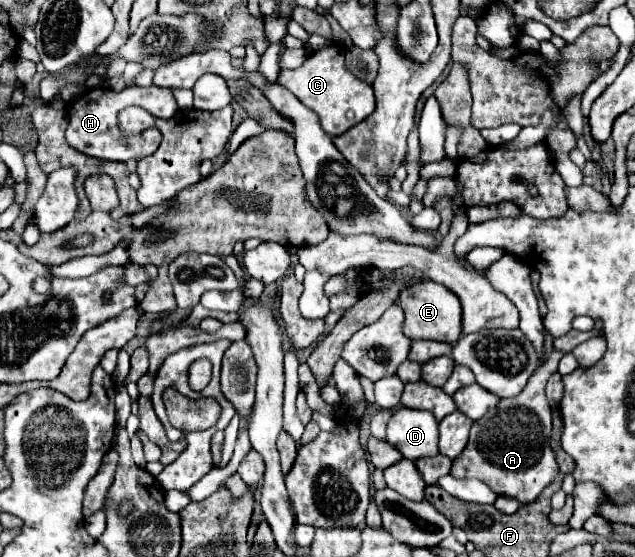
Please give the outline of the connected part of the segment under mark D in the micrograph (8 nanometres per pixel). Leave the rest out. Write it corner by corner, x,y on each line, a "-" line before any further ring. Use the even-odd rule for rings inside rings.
400,407
388,421
386,441
412,461
438,455
438,421
428,411

